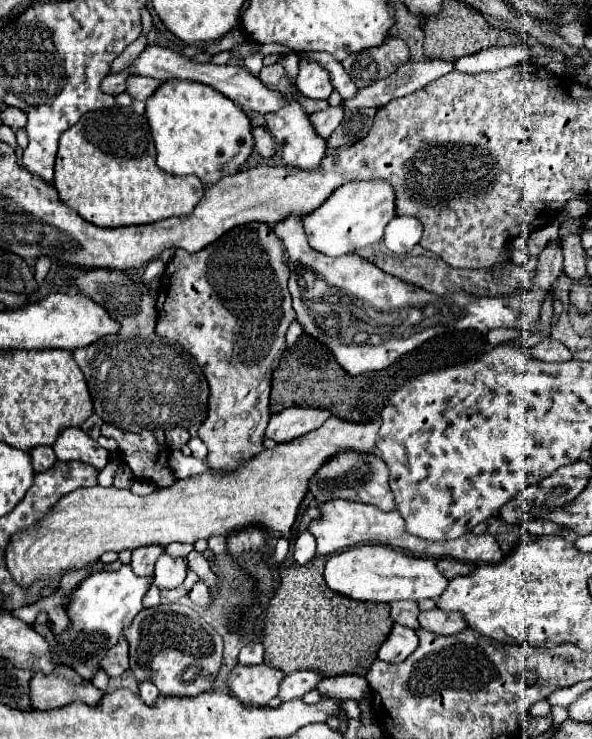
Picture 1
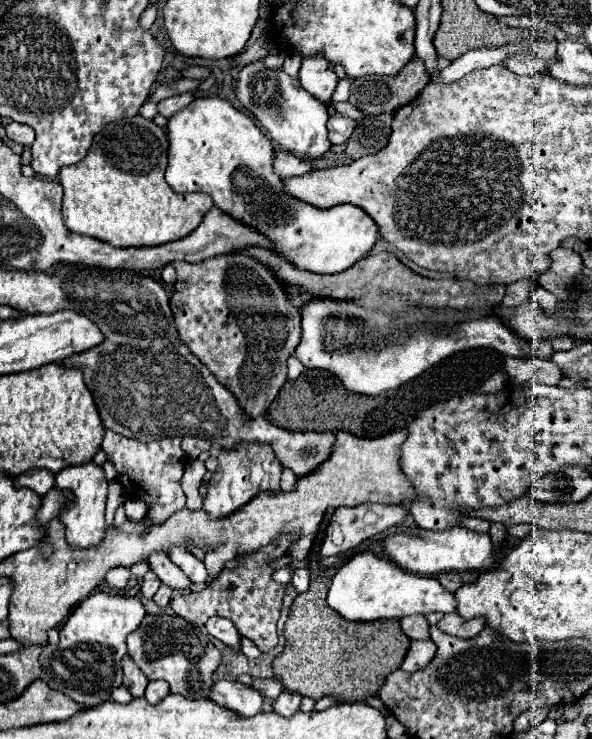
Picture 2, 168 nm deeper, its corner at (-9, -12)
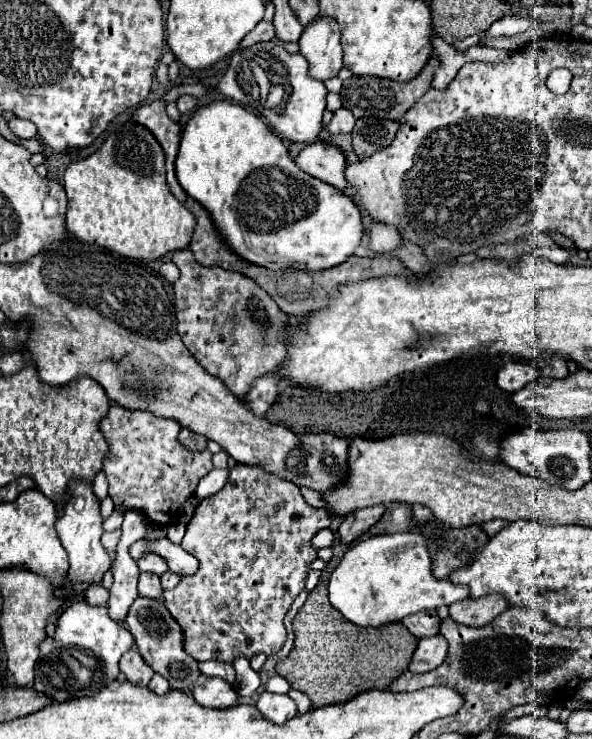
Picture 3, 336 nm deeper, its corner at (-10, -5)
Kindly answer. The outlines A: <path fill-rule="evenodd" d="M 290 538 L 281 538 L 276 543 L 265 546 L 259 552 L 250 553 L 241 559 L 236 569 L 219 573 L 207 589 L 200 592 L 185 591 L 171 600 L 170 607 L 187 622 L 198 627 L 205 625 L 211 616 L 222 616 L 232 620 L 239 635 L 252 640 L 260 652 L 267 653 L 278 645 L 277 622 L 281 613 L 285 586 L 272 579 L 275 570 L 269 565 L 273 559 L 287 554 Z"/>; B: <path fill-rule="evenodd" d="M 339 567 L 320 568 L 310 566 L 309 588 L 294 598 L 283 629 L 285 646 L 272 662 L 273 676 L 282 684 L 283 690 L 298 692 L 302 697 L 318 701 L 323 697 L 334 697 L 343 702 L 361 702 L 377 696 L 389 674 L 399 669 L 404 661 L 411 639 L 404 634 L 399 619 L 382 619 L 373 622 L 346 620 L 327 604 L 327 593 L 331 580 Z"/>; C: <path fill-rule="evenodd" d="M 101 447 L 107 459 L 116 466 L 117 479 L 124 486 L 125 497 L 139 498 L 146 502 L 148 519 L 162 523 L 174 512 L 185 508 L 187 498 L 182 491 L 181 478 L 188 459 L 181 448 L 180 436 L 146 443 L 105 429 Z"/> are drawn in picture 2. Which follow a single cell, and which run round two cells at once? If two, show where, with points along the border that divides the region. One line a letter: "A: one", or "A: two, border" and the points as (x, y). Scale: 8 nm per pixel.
A: one
B: one
C: one

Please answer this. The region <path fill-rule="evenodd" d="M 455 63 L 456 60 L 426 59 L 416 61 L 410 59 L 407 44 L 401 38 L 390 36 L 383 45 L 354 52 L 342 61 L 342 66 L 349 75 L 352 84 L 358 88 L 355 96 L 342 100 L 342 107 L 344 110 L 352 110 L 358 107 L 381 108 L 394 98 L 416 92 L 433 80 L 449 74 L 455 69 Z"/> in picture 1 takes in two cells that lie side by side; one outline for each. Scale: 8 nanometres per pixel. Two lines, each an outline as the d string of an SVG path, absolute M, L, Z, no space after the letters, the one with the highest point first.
M387 38L383 45L354 52L342 66L358 89L390 76L410 59L409 47L401 38Z
M409 59L392 75L363 89L358 89L352 98L343 99L342 107L344 110L358 107L381 108L394 98L416 92L433 80L449 74L455 69L455 63L456 60L426 59L416 61Z

